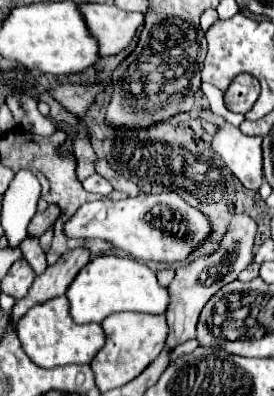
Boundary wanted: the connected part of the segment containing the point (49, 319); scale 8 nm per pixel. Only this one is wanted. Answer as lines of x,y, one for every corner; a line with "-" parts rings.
58,296
30,308
26,316
18,322
18,338
22,342
24,352
32,358
40,368
56,368
66,364
90,364
96,352
104,346
104,330
100,324
76,324
70,316
70,302
66,296

